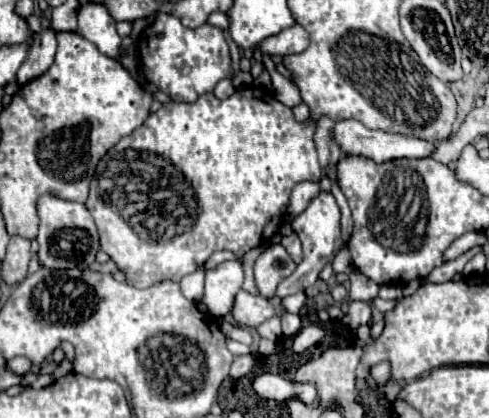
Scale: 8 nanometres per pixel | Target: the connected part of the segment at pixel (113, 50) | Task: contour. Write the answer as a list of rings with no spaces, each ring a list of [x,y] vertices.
[[[87,3],[79,9],[77,33],[95,43],[97,49],[107,57],[119,59],[119,55],[123,53],[123,39],[115,31],[113,17],[101,3]]]

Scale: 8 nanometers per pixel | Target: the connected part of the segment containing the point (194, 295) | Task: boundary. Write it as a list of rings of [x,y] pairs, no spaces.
[[[195,271],[181,279],[181,291],[189,301],[199,301],[203,295],[203,271]]]

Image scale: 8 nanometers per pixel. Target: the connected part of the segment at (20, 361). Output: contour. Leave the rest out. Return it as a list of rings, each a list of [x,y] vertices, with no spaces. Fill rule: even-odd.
[[[15,357],[15,359],[7,361],[7,371],[15,373],[15,375],[25,375],[31,371],[31,367],[33,367],[33,363],[27,357]]]

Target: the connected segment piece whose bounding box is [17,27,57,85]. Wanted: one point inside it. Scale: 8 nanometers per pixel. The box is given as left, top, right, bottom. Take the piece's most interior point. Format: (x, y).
(43, 48)

